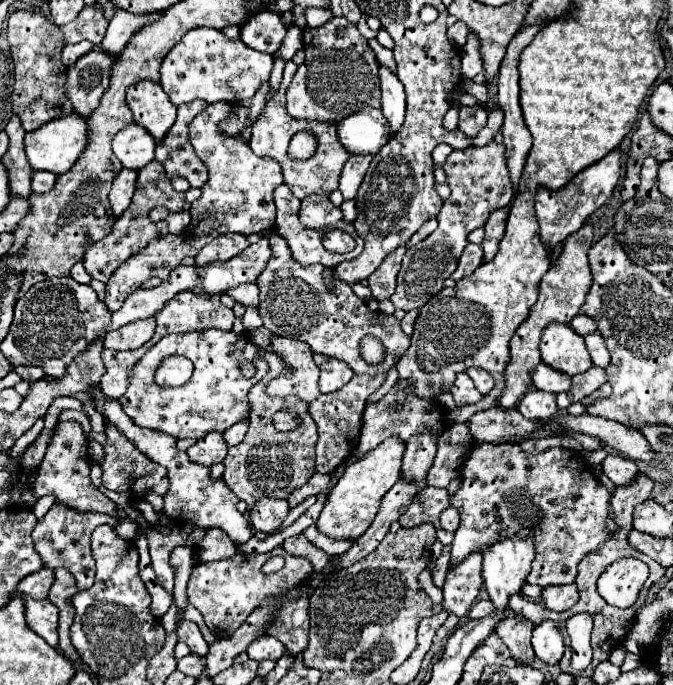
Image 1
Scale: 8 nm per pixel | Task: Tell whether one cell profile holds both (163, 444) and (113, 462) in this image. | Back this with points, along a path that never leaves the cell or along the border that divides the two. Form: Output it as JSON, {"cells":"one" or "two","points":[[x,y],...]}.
{"cells":"two","points":[[106,424],[118,428],[134,444],[134,447],[138,448],[138,451],[141,451],[154,463],[165,467],[167,469],[169,485]]}

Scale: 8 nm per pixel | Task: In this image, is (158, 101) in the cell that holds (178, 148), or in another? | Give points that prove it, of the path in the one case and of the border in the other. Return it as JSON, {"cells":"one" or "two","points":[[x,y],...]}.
{"cells":"two","points":[[157,144],[163,139],[163,136],[166,135],[166,133],[170,130],[170,127],[175,123],[177,117],[177,106]]}

